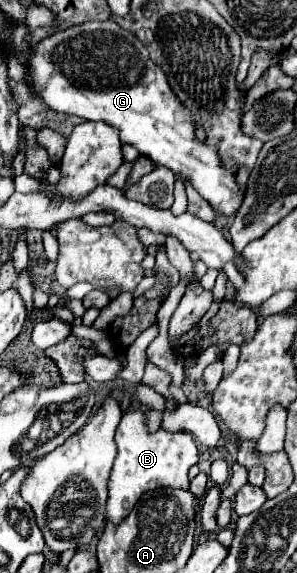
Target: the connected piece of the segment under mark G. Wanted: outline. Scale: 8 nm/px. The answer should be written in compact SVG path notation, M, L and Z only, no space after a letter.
M89 21L67 27L55 37L35 43L31 65L31 87L57 113L69 113L87 121L103 121L119 129L123 143L131 143L141 155L157 165L169 167L189 179L197 193L223 215L235 215L243 195L233 173L219 165L217 149L195 141L191 113L171 93L167 77L149 59L145 45L115 21Z

